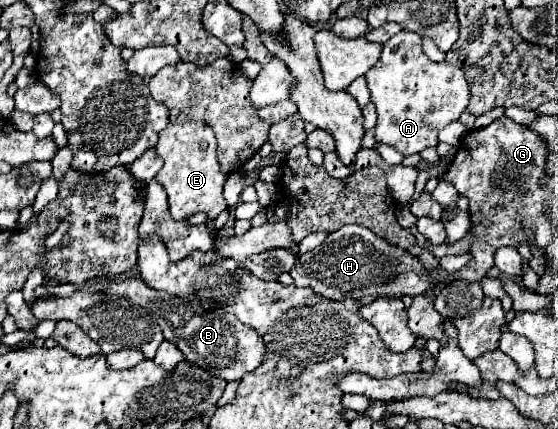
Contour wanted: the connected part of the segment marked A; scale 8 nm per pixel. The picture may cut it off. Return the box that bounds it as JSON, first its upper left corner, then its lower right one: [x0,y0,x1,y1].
[366,30,470,156]

